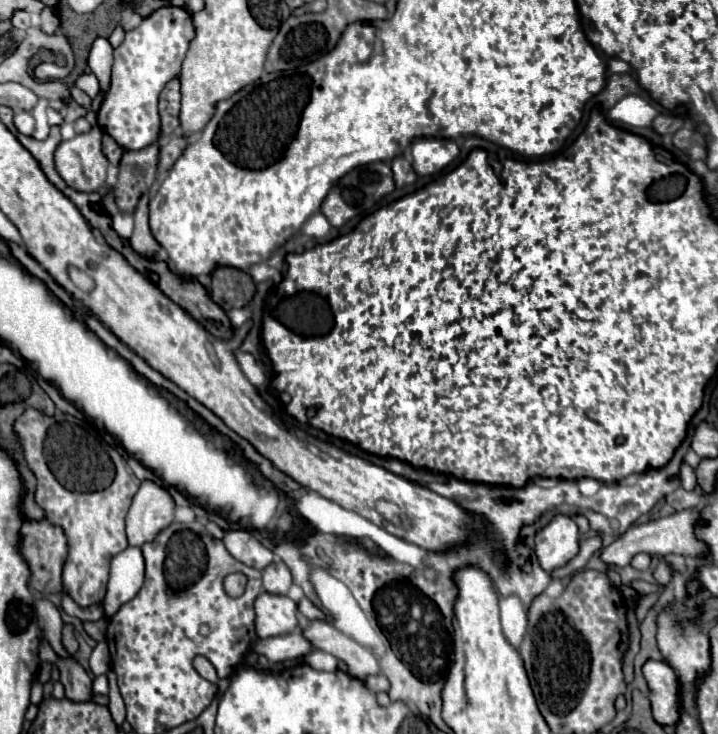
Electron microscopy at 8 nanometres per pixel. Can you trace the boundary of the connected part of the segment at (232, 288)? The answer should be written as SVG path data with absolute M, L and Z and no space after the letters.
M219 266L213 270L209 296L219 308L223 310L243 308L251 302L253 294L255 294L255 282L243 270L229 266Z

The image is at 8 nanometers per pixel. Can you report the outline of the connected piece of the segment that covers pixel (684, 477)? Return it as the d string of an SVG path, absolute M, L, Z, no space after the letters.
M683 462L683 466L681 466L681 486L683 486L685 490L693 490L695 484L697 484L695 470L693 470L689 464Z

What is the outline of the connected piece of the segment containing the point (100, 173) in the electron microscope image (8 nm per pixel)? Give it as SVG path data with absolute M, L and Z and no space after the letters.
M93 126L87 134L77 134L71 140L63 140L57 150L55 150L55 168L61 174L61 178L75 190L79 192L97 192L103 188L105 184L105 176L107 176L107 158L103 156L101 150L101 128Z

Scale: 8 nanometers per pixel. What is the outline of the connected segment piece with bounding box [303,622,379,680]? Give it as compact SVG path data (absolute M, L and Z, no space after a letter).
M309 622L309 626L303 630L307 640L313 642L315 648L333 654L335 658L347 662L349 674L363 680L369 674L379 672L377 658L361 644L339 632L329 622Z

